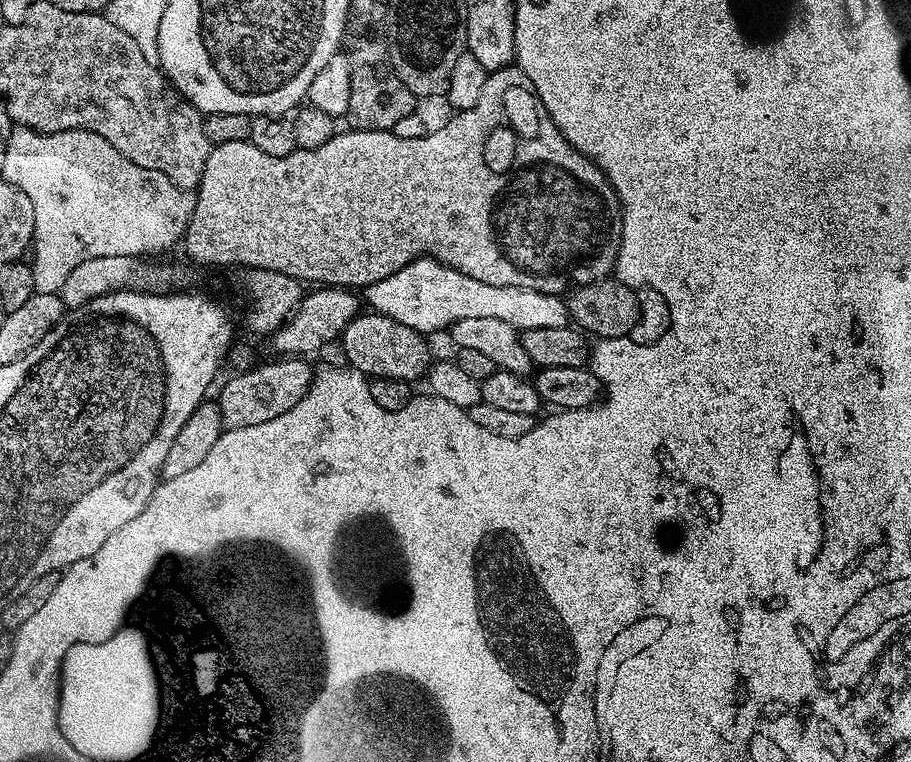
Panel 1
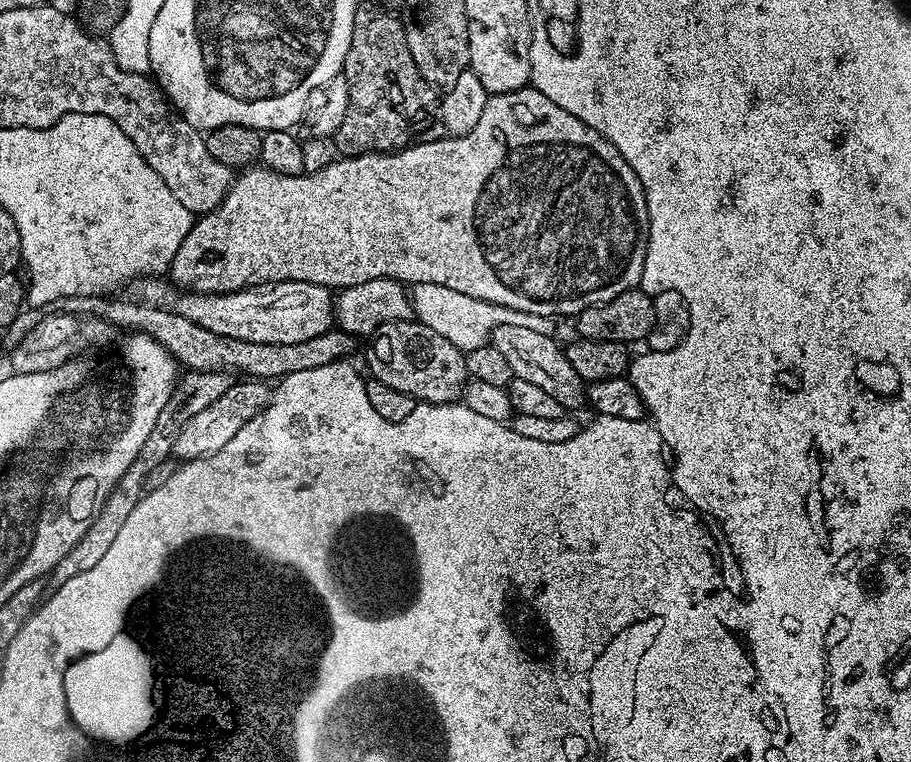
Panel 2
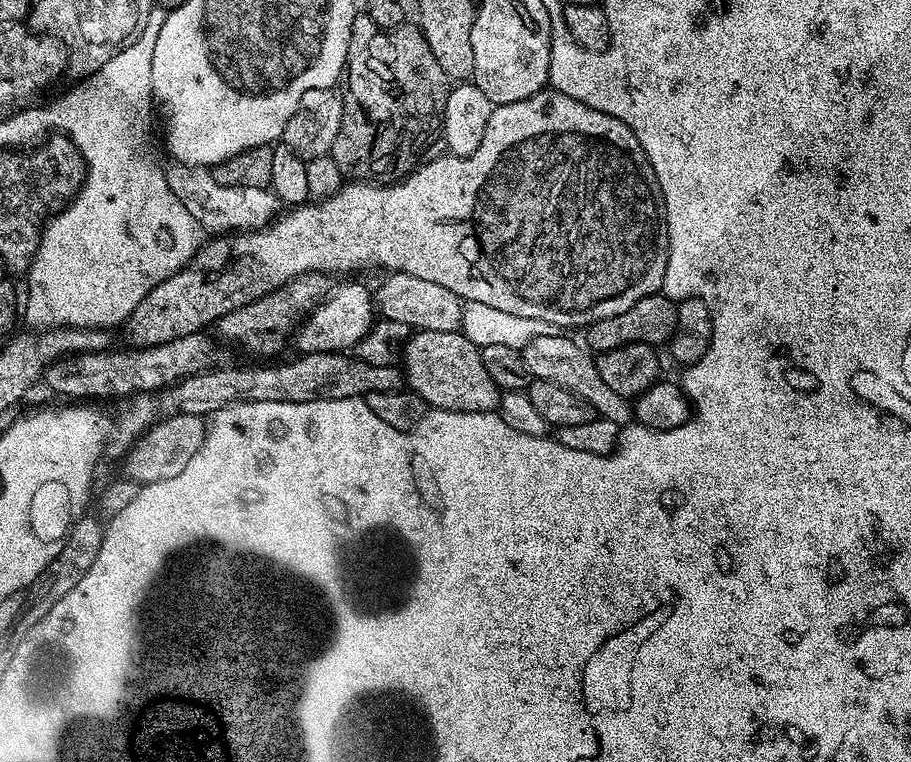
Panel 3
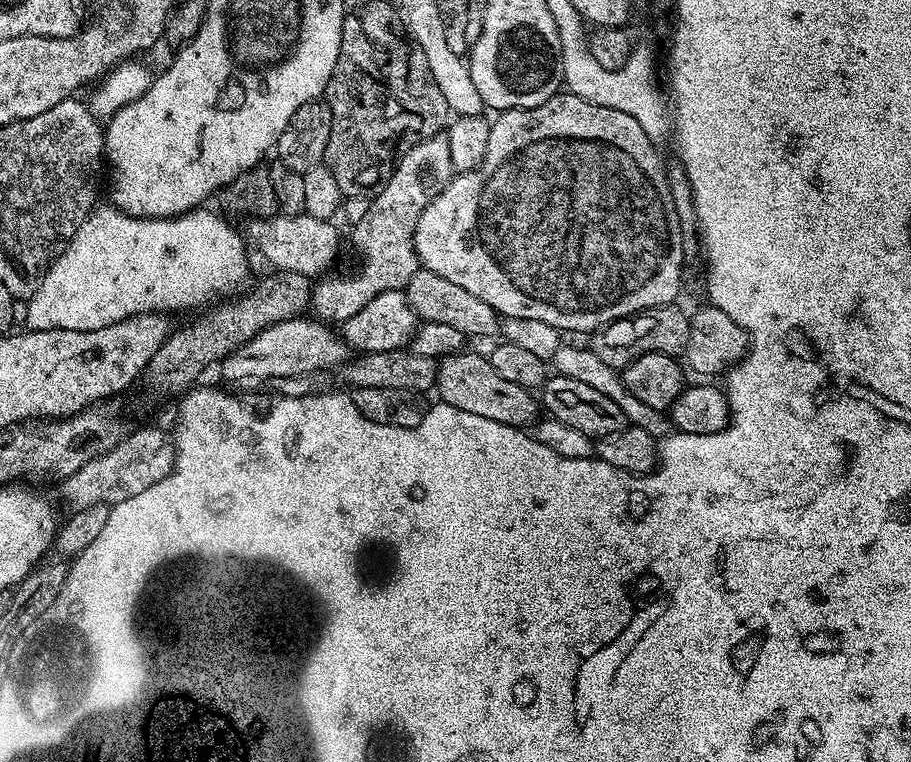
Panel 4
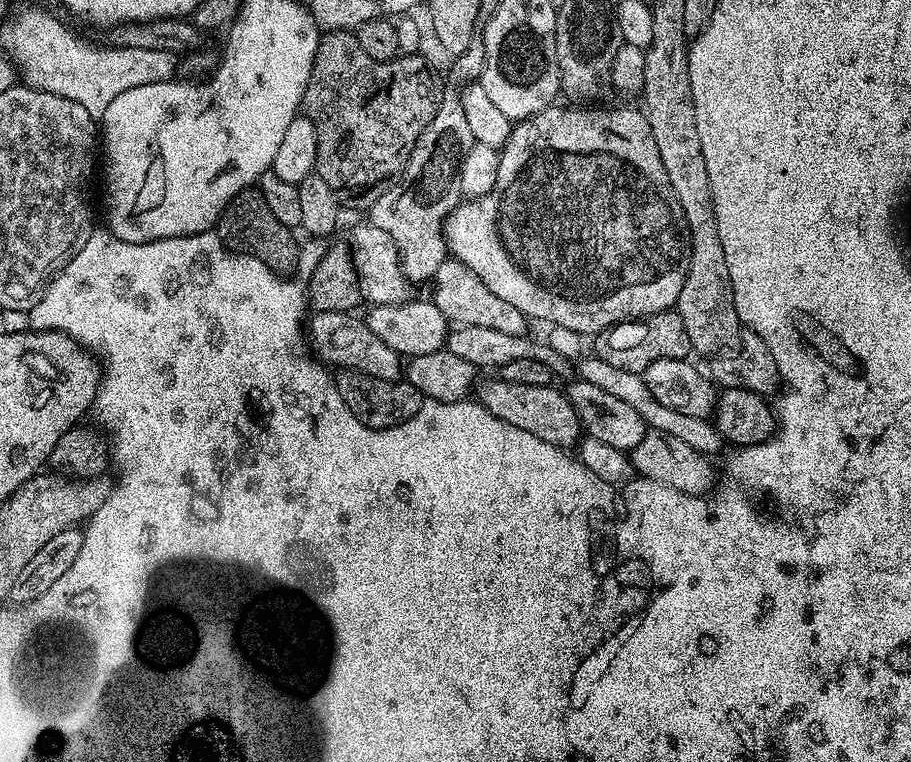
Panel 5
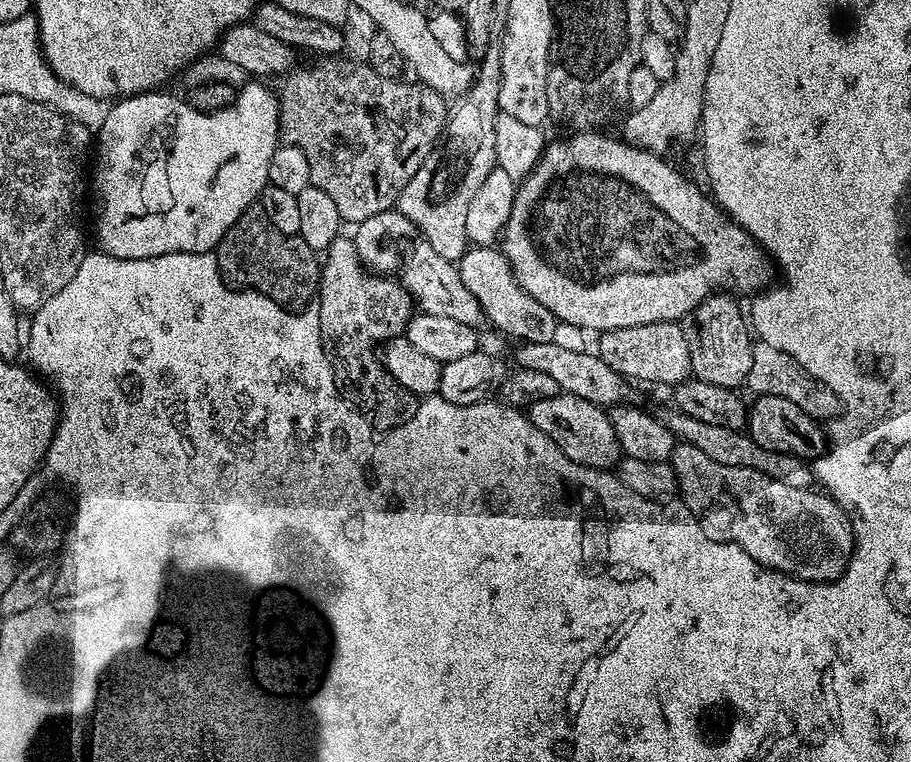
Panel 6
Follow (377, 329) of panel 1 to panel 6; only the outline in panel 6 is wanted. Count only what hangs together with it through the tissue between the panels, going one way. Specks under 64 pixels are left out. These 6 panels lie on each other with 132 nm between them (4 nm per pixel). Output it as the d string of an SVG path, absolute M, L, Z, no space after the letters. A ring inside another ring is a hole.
M559 392L554 398L542 398L529 404L526 415L542 434L550 438L550 442L554 442L554 446L558 446L558 450L562 450L562 454L566 454L566 458L570 458L570 462L608 470L621 459L618 434L614 434L608 412L599 404L586 402L586 398L578 398L569 392Z

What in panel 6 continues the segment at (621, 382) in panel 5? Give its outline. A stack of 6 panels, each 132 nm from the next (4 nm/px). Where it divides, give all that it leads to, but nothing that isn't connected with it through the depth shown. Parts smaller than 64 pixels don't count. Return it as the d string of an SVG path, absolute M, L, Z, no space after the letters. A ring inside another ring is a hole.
M675 410L663 413L662 419L664 425L676 435L677 441L698 446L702 454L714 458L714 462L722 462L722 466L742 466L750 470L758 470L786 486L813 487L812 470L805 461L799 456L766 450L763 446L758 446L758 442L754 442L754 438L750 438L747 431L730 430L730 426L710 426L710 422L698 422L698 418L690 418L690 414L682 414Z

